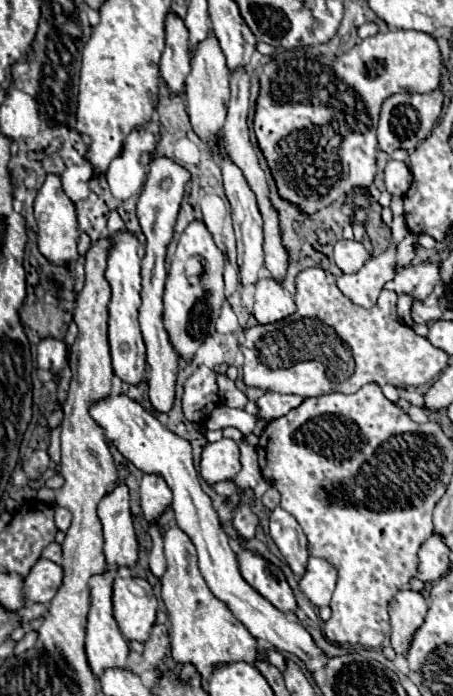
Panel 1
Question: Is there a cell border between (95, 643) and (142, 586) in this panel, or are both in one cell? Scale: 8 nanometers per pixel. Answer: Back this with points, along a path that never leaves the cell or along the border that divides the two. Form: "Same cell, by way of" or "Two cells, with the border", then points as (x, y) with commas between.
Two cells, with the border (117, 576), (115, 576), (115, 581), (113, 582), (113, 612), (122, 635), (129, 642)

